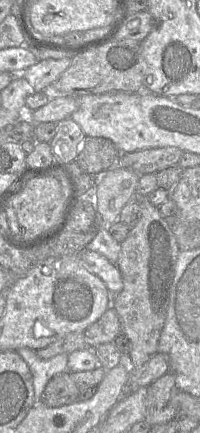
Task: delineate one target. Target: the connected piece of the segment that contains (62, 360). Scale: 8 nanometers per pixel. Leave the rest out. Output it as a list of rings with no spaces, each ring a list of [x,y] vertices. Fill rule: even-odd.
[[[20,348],[17,352],[29,366],[33,376],[35,400],[39,403],[48,381],[56,374],[67,371],[69,354],[62,353],[50,359],[41,359],[35,350],[29,348]]]

